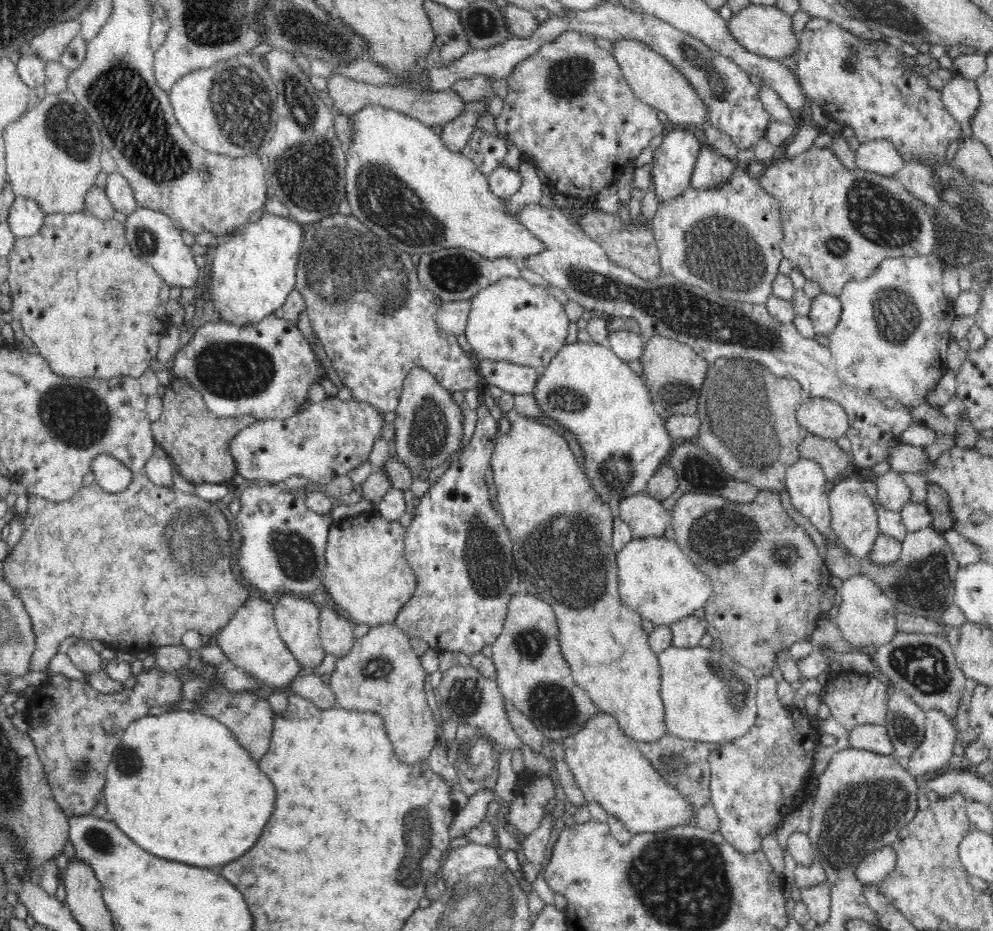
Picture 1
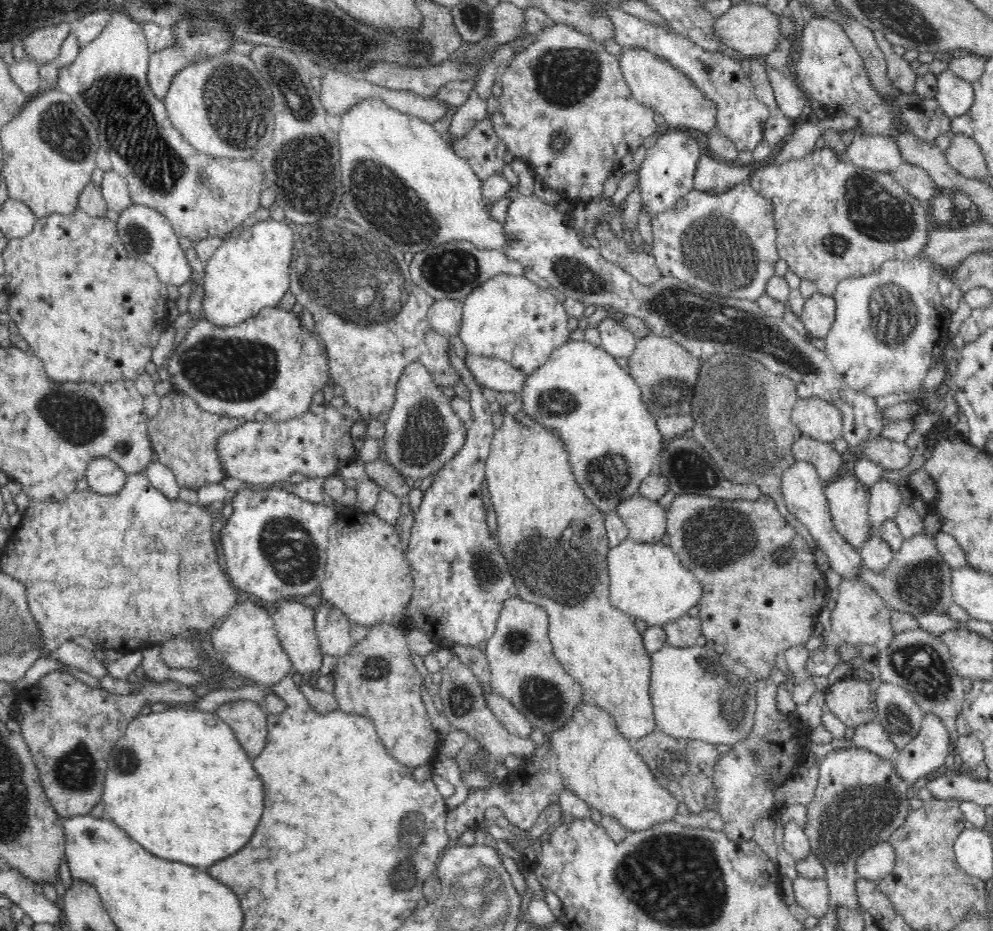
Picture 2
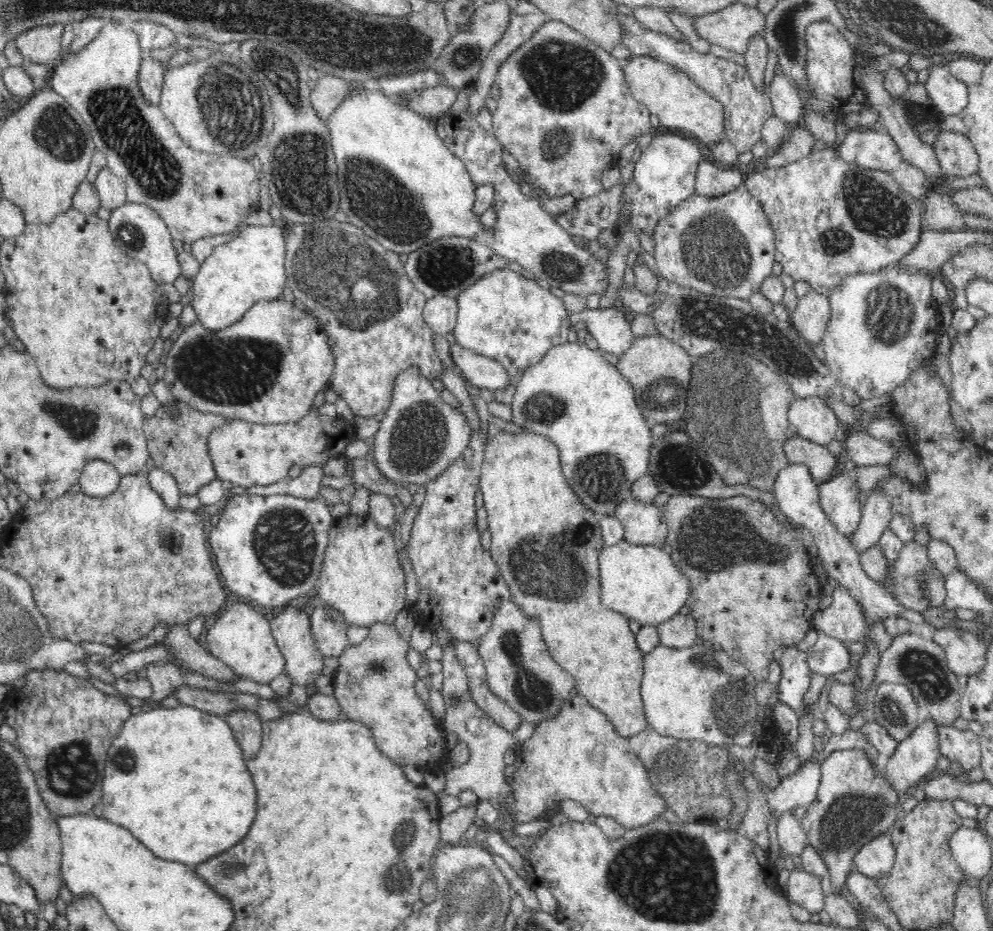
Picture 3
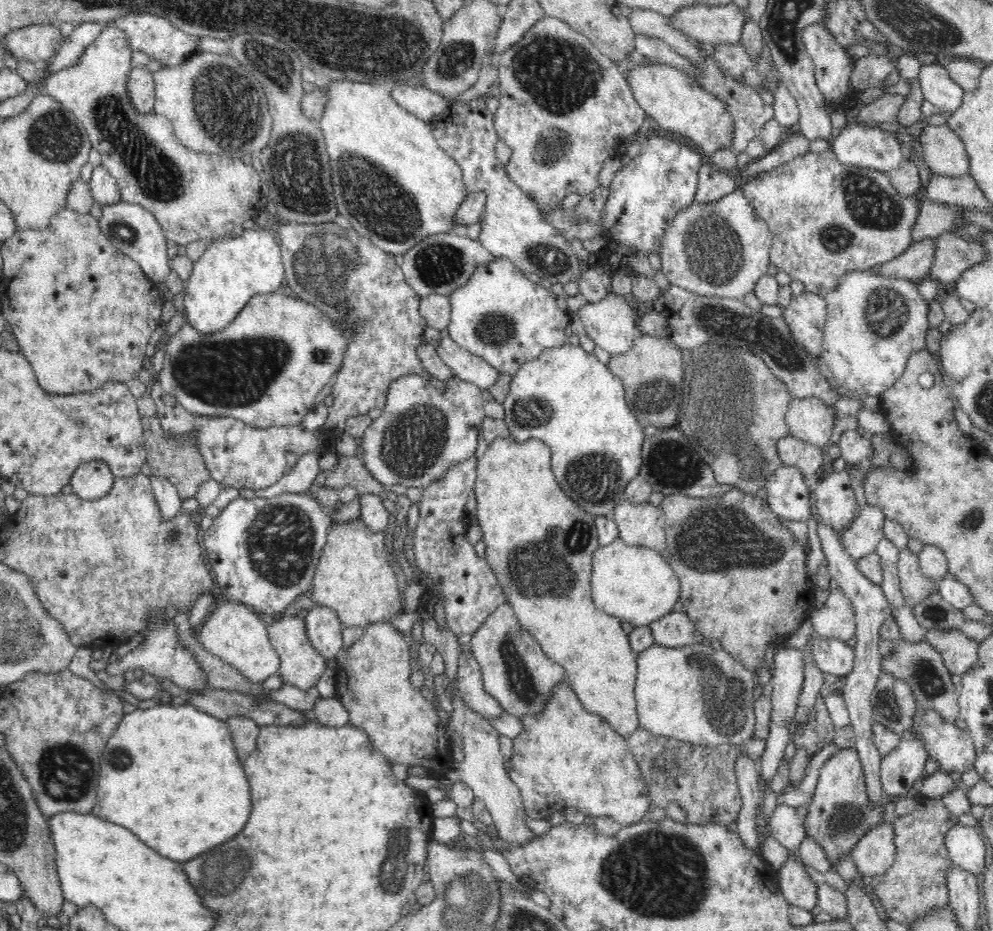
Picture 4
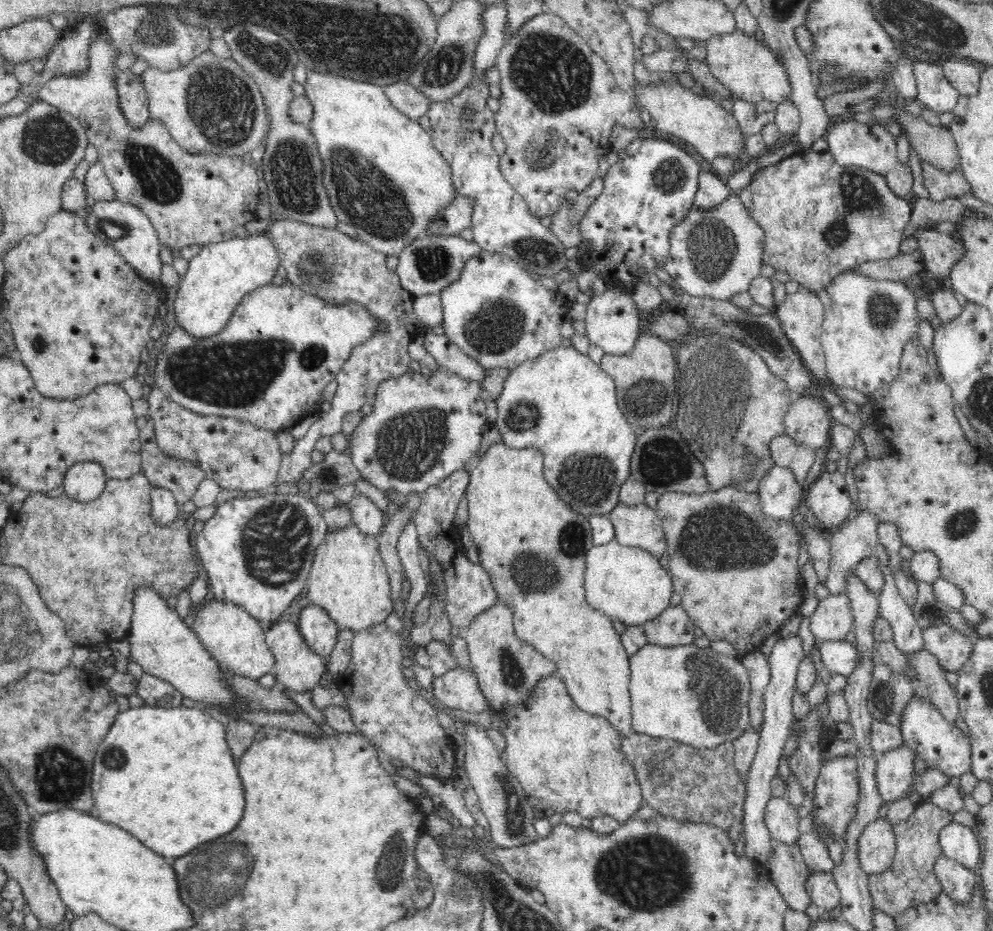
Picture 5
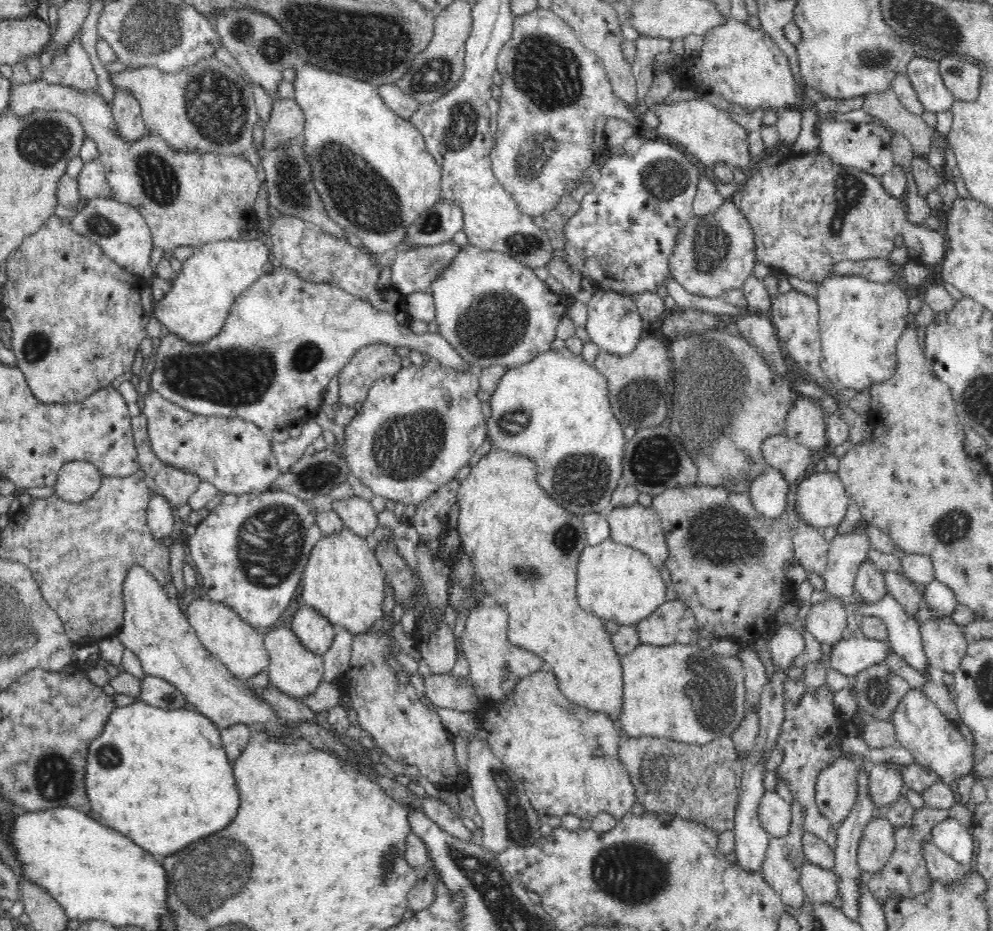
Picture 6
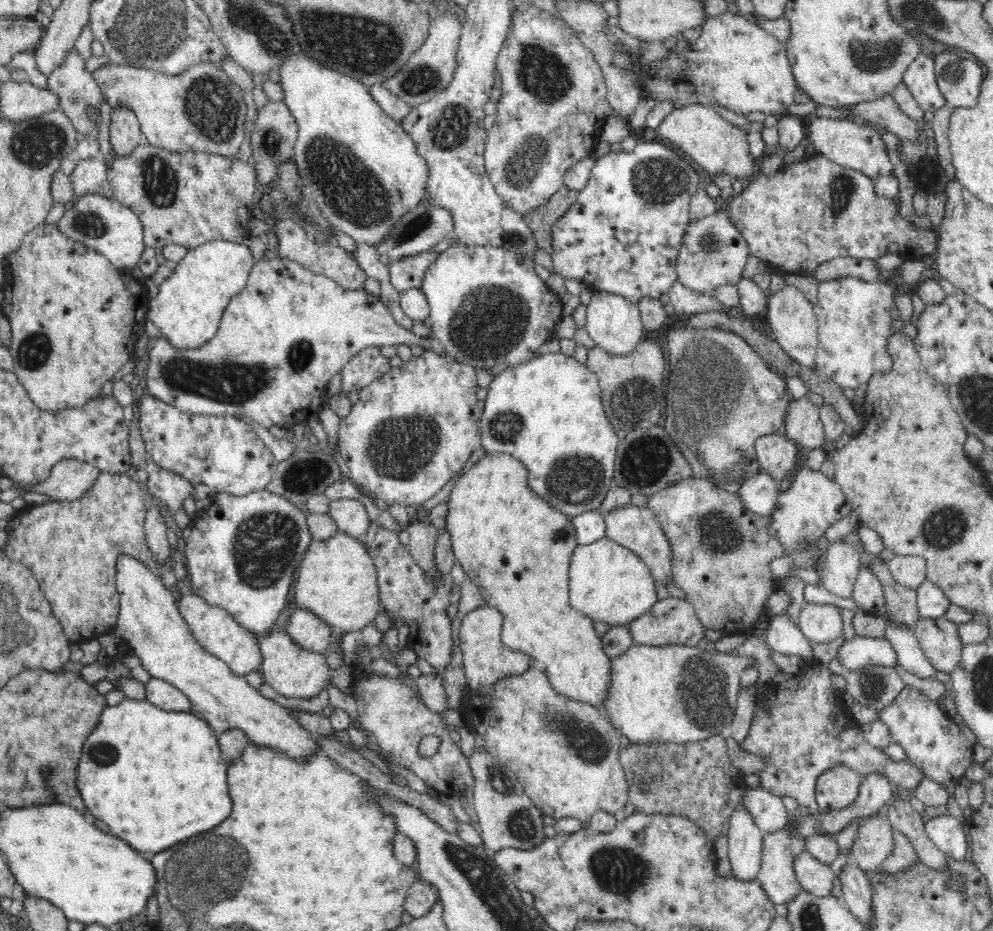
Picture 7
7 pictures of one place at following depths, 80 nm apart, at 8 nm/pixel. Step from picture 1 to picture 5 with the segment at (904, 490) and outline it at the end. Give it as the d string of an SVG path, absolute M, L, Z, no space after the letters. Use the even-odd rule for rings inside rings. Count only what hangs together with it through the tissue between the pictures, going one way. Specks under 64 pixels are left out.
M861 511L859 516L848 521L848 524L834 531L832 536L829 536L830 546L830 568L827 572L826 587L831 594L845 594L846 582L848 576L854 571L854 567L866 557L873 554L873 548L878 544L878 526L879 520L876 516L869 515L868 512Z

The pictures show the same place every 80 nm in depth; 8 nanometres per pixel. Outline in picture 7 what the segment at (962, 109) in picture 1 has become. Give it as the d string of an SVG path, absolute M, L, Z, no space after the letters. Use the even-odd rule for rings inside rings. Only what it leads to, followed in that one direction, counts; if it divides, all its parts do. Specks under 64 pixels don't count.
M918 55L904 71L903 83L924 112L936 113L946 106L947 101L936 83L933 58Z

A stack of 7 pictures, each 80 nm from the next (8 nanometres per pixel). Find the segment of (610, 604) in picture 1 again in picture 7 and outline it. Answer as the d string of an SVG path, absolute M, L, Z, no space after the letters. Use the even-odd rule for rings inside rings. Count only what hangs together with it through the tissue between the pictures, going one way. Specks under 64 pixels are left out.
M506 453L485 454L484 457L472 466L468 472L465 472L462 478L456 482L456 486L450 491L450 500L448 504L448 514L446 516L446 526L448 526L448 536L452 541L452 554L456 560L462 564L462 568L472 582L476 582L480 586L480 594L486 604L498 608L502 615L502 628L500 630L500 642L504 647L508 647L513 651L524 653L528 658L532 659L535 665L544 670L548 675L550 684L558 692L564 696L576 701L583 701L601 708L604 704L605 693L608 692L608 670L610 669L611 659L604 653L602 649L602 637L598 637L593 629L590 628L590 620L586 618L580 611L572 608L568 602L569 589L569 560L572 558L574 548L578 546L578 535L576 535L576 527L574 527L573 518L568 517L560 511L556 511L553 507L546 503L546 500L540 498L528 485L528 470L524 464L520 463L514 456Z

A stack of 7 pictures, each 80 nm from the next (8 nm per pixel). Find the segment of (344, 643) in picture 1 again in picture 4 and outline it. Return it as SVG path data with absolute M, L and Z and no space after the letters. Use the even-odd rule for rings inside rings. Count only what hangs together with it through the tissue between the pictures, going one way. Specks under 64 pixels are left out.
M316 604L304 618L305 634L312 646L325 658L335 659L342 648L344 626L331 608Z

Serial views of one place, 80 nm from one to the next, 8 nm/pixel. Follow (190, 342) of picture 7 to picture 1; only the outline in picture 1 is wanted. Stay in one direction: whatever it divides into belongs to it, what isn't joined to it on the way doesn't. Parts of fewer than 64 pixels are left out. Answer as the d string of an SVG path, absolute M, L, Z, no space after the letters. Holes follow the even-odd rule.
M268 212L257 222L247 222L216 248L210 296L222 322L238 326L256 324L286 302L288 294L296 288L296 262L303 238L304 231L298 221Z

